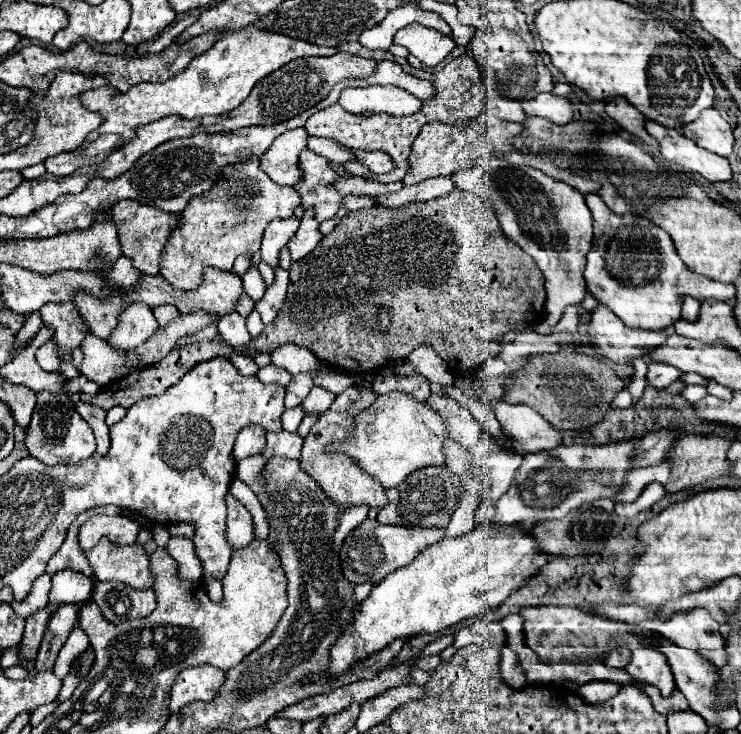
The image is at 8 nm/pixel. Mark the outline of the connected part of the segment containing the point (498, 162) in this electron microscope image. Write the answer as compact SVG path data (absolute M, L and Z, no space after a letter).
M480 156L480 160L472 162L472 168L466 168L464 172L454 172L452 178L460 190L486 194L498 214L504 234L536 260L538 268L542 270L542 274L546 278L548 298L546 298L544 306L545 318L534 327L534 331L541 335L550 335L552 327L560 322L564 308L568 304L580 304L582 298L588 294L584 278L582 278L582 270L586 266L586 254L592 250L592 214L584 202L584 194L580 194L576 188L572 188L560 180L546 176L544 172L540 172L536 168L528 168L528 166L506 168L506 162L498 156Z

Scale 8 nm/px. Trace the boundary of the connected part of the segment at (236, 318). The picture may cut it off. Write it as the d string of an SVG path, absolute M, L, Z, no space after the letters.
M238 312L222 316L218 320L218 334L232 346L246 346L248 344L248 330L244 326L244 318Z

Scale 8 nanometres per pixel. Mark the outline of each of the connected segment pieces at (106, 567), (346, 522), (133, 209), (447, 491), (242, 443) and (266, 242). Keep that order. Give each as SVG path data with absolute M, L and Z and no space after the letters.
M108 538L100 540L86 552L96 580L116 580L130 584L132 588L152 588L152 574L148 568L148 556L140 544L120 546L110 544Z
M354 506L340 514L340 522L336 526L334 540L332 540L334 552L339 552L342 540L356 528L356 524L360 524L366 518L366 514L368 514L368 506Z
M120 200L114 206L110 206L108 210L96 214L96 218L94 218L94 222L104 222L104 220L112 220L116 224L122 254L126 258L130 258L132 264L136 264L136 268L140 272L152 274L152 276L158 274L158 260L160 260L160 254L164 248L164 240L168 240L170 232L176 228L176 214L162 212L154 206L138 204L136 200Z
M426 466L408 474L402 484L386 490L386 496L390 502L384 508L380 508L376 520L380 524L394 524L394 526L408 526L408 528L416 528L416 526L444 528L450 522L452 512L458 508L462 494L464 494L464 488L458 474L452 474L444 466L440 468Z
M246 426L240 430L236 444L234 444L234 458L248 458L254 454L260 454L264 450L266 432L260 426Z
M295 216L280 220L272 220L268 224L264 238L262 238L260 255L261 260L266 262L274 270L278 267L278 256L280 250L288 244L288 238L292 238L300 225L300 220Z

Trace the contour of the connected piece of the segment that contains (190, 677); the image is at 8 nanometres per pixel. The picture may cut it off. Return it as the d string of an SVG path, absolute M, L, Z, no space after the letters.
M208 664L182 670L170 692L170 712L176 714L182 706L200 700L212 702L216 692L220 692L220 684L224 684L224 670L212 668Z

